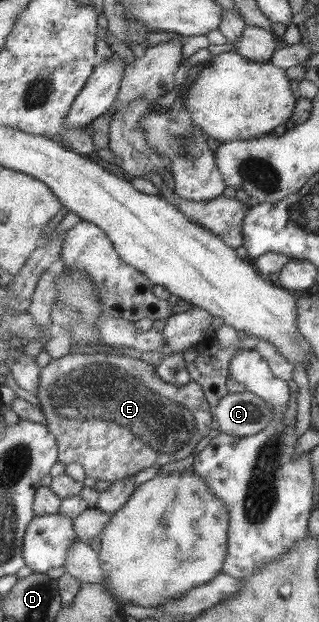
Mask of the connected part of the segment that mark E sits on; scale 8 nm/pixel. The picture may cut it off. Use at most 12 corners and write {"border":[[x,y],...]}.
{"border":[[72,351],[36,396],[59,462],[114,483],[212,431],[199,383]]}

